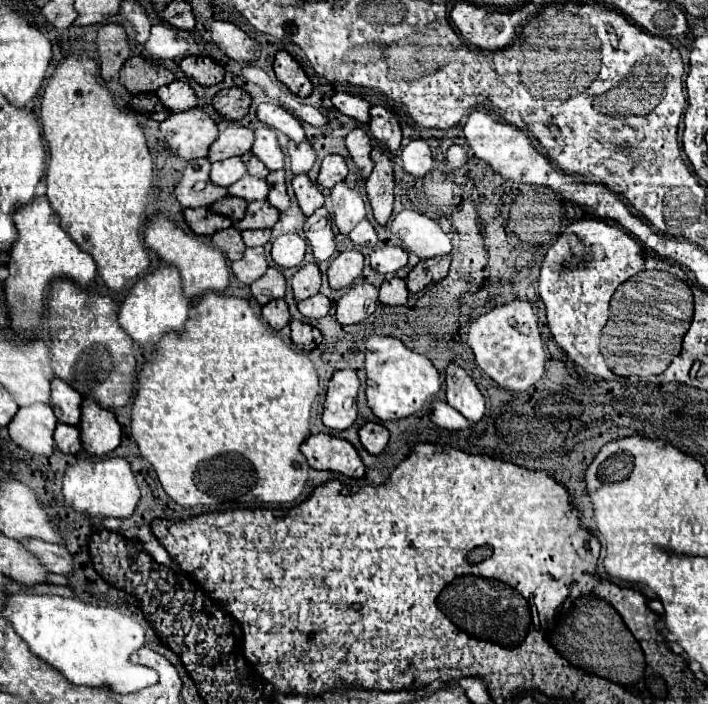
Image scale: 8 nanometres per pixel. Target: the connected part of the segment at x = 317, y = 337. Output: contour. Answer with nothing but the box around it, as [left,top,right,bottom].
[290,321,322,351]

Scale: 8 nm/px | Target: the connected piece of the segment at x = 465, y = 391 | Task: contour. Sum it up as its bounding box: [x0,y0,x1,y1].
[446,363,484,423]

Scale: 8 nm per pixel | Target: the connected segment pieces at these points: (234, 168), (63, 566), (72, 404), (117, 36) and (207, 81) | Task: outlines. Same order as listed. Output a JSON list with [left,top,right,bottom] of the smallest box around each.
[[210,157,246,187],[22,543,74,575],[50,377,82,425],[98,23,130,81],[180,57,224,85]]

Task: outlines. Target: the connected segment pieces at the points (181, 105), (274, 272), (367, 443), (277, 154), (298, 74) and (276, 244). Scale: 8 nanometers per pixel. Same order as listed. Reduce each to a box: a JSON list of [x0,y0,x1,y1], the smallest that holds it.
[[156,81,198,113],[250,267,286,305],[358,423,390,455],[252,127,284,171],[274,51,312,97],[272,235,306,267]]

